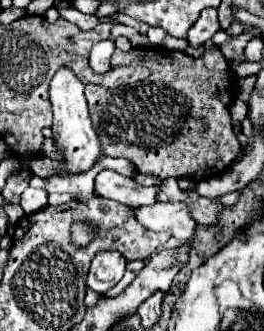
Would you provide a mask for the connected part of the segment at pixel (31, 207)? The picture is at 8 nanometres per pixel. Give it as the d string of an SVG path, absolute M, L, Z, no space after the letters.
M25 189L21 195L21 207L25 209L27 215L33 215L41 211L43 207L47 207L45 189Z

